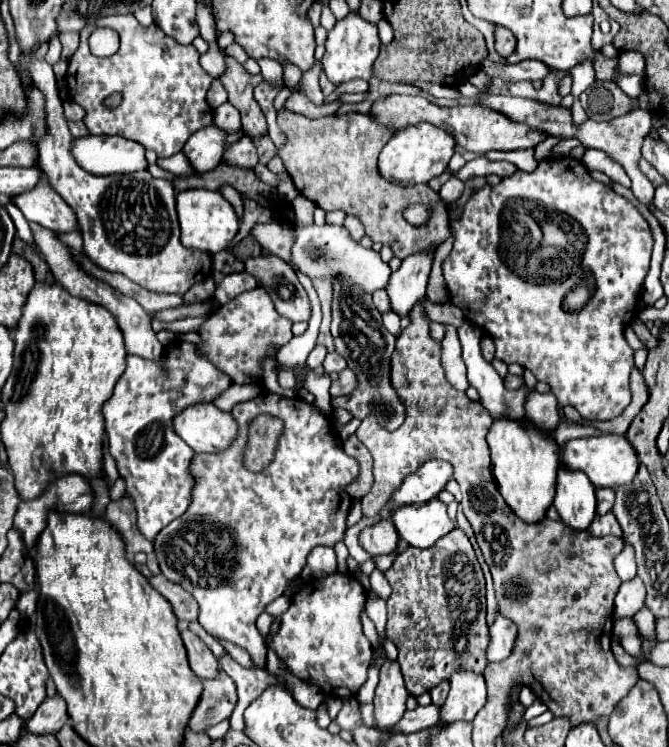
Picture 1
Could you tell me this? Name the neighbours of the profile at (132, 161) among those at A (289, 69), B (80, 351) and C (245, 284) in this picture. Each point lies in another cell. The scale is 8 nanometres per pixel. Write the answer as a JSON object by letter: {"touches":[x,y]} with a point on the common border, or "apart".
{"A":"apart","B":"apart","C":"apart"}

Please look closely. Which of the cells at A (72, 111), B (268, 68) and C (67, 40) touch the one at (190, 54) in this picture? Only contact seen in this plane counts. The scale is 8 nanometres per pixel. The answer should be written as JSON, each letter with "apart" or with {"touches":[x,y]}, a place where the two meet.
{"A":{"touches":[78,104]},"B":"apart","C":{"touches":[76,47]}}

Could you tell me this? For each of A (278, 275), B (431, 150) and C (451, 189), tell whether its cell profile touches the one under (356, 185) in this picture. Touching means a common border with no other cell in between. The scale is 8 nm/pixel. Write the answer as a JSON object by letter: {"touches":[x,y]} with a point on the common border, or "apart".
{"A":"apart","B":{"touches":[389,180]},"C":{"touches":[443,200]}}

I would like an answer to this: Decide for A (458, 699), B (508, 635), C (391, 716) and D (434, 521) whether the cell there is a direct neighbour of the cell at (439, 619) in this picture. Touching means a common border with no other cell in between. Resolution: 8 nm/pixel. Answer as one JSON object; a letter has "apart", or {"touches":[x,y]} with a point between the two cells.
{"A":{"touches":[467,669]},"B":{"touches":[487,645]},"C":{"touches":[403,677]},"D":{"touches":[433,544]}}

